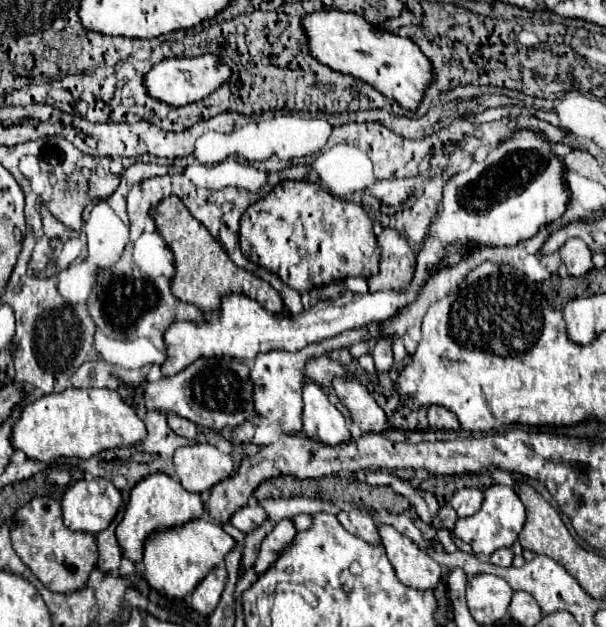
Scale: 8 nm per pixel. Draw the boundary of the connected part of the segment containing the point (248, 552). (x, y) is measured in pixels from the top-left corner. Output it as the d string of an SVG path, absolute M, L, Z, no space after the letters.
M267 520L263 526L259 526L257 530L249 532L245 536L245 544L243 544L243 556L241 556L241 562L239 562L239 576L247 570L247 568L253 568L255 564L255 558L257 558L257 552L259 552L259 546L263 542L263 538L271 532L273 524Z

